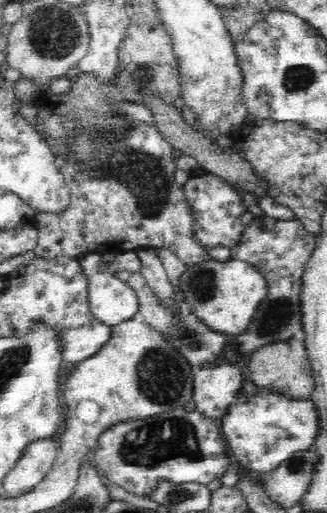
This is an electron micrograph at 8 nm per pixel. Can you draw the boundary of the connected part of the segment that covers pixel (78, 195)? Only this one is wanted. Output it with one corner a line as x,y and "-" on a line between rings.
125,115
121,117
127,125
125,128
118,128
114,124
96,124
93,121
80,122
81,126
71,130
64,146
64,155
62,158
59,156
58,163
58,169
69,189
69,206
61,212
38,212
34,216
35,228
38,230
38,243
33,249
35,257
49,258
60,254
79,257
92,252
112,257
140,247
155,247
169,249
188,265
213,260
190,230
192,216
189,205
174,179
174,170
177,168
173,147
151,124
129,119

